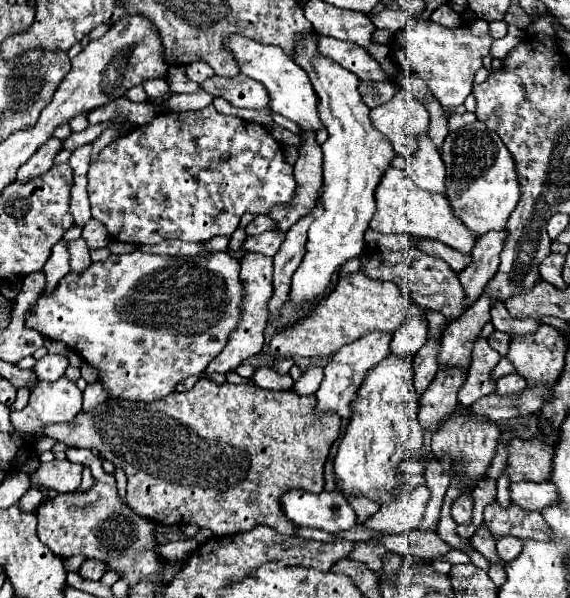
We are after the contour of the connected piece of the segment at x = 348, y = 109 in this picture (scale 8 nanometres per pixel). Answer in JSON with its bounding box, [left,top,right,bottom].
[291,31,395,309]

